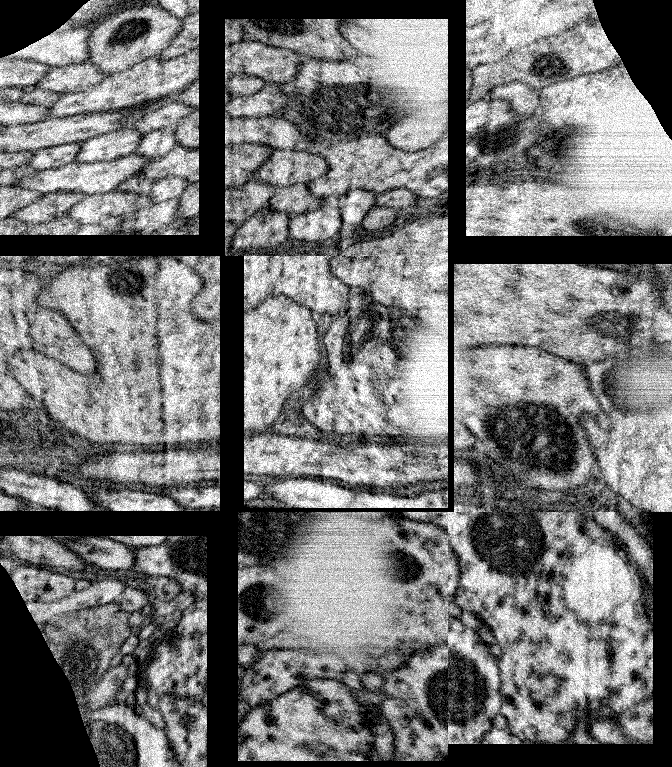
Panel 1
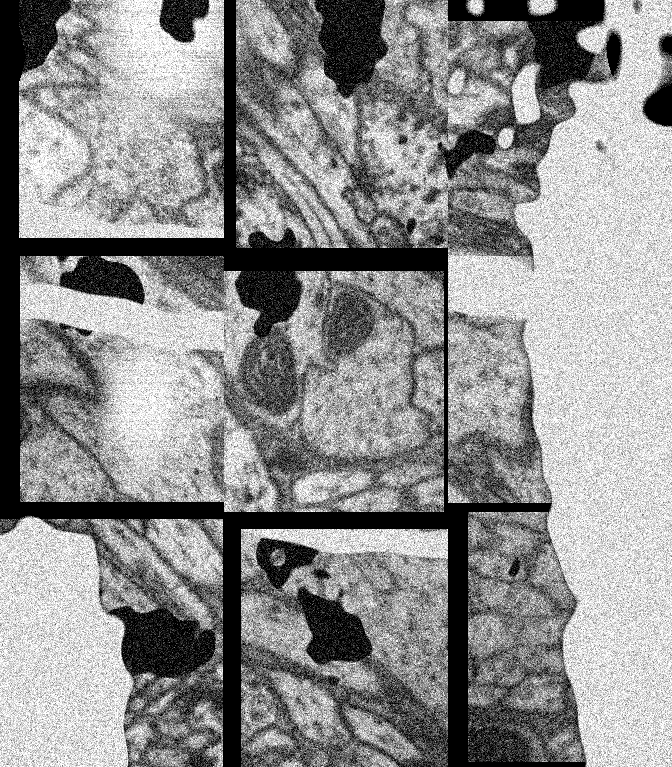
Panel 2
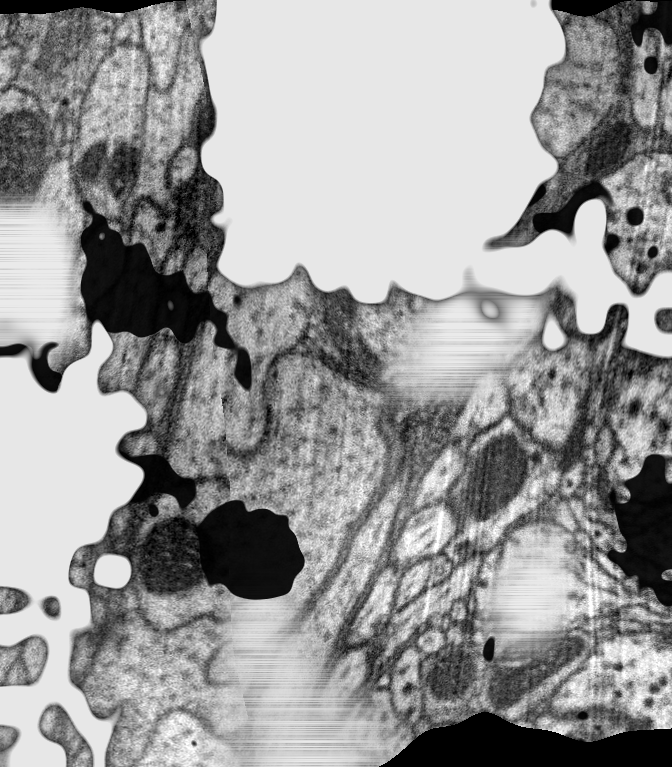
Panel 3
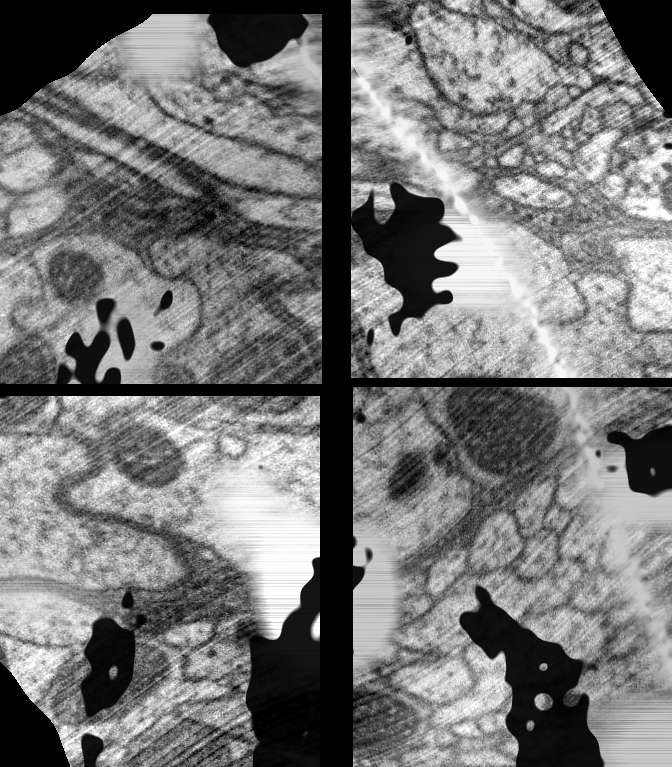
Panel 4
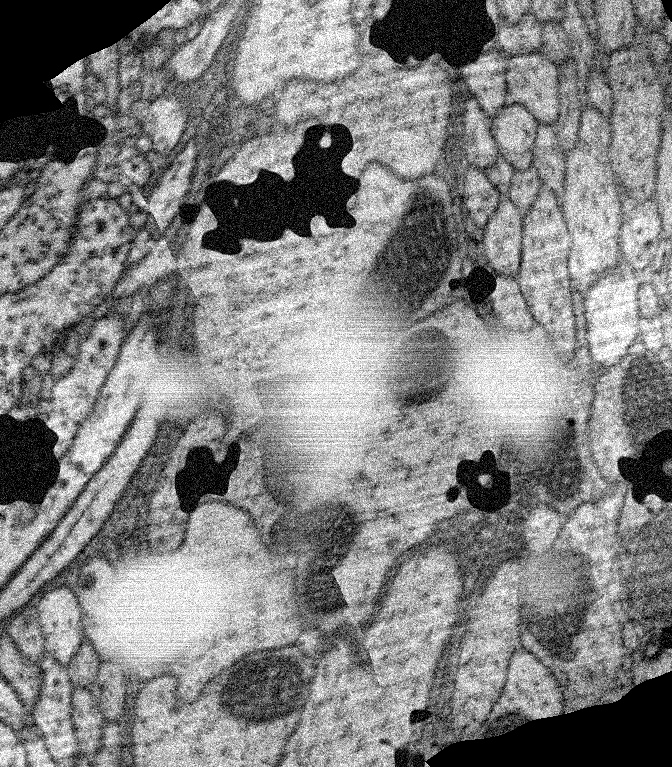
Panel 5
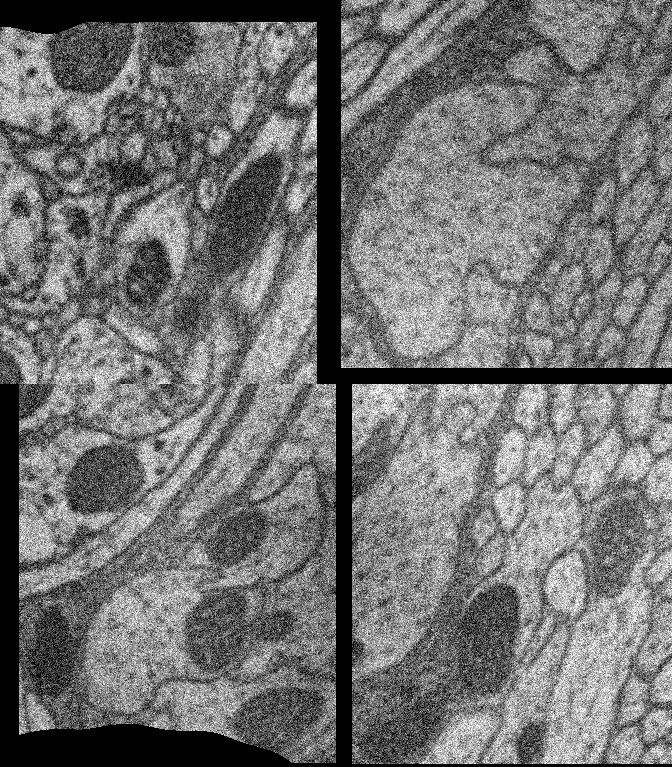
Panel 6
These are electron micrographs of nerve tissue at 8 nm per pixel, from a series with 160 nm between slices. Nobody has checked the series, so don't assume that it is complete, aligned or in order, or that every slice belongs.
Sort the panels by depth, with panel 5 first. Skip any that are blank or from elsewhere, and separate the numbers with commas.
5, 4, 2, 3, 1, 6

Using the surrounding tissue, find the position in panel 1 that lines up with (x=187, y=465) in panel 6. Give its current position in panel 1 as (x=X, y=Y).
(x=477, y=511)

